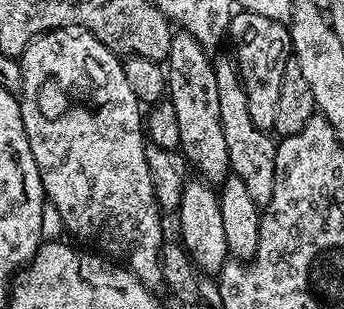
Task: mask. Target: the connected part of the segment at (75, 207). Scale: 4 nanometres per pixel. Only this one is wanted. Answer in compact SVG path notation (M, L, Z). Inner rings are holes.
M61 26L57 30L49 30L46 34L34 38L32 44L22 52L19 61L21 64L21 89L19 91L21 115L27 132L27 140L31 144L31 156L35 156L35 164L39 168L39 176L43 180L48 205L59 208L59 216L63 220L66 231L70 235L73 233L78 238L78 240L76 239L78 243L105 256L126 254L129 257L127 269L143 285L150 288L157 288L157 285L160 287L163 282L161 278L161 247L163 245L161 217L163 217L163 211L157 204L157 197L151 184L151 172L147 168L147 156L145 155L147 139L143 129L143 106L137 101L135 92L131 92L131 87L127 84L122 59L113 51L108 50L98 38L91 36L91 32L78 26Z

